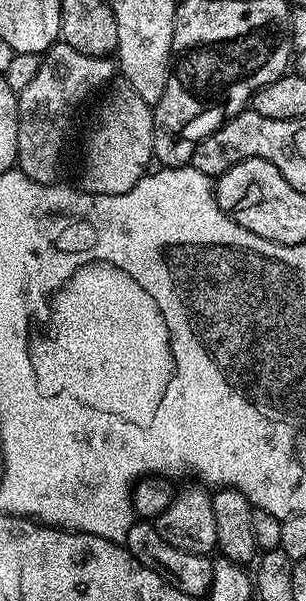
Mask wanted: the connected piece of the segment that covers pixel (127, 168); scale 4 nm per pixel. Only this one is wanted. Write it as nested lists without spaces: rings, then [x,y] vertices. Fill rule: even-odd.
[[[121,89],[98,111],[98,120],[86,139],[86,172],[81,190],[92,195],[128,193],[136,181],[148,174],[154,159],[154,113],[136,92]]]

